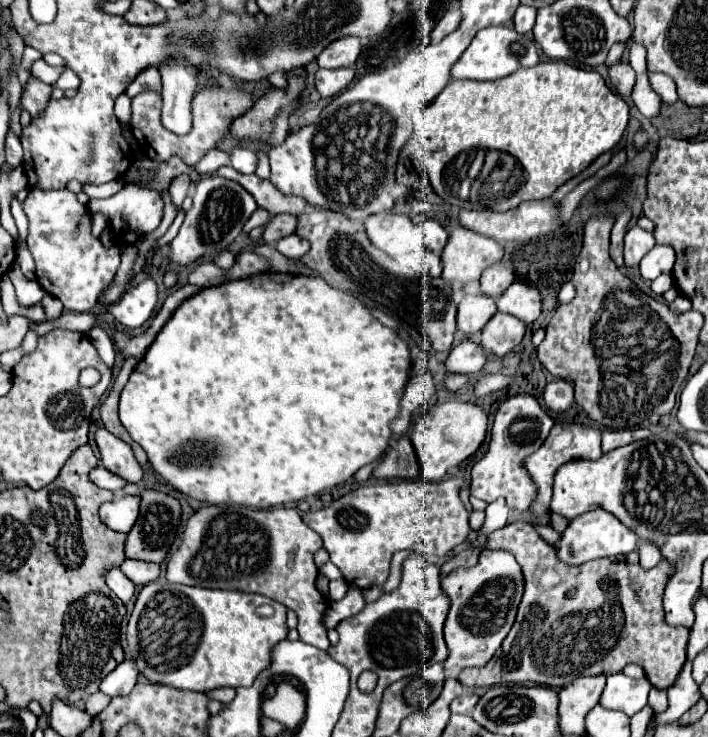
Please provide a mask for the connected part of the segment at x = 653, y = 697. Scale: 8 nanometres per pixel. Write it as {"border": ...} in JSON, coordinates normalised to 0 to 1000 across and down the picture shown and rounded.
{"border":[[[918,935],[918,943],[915,943],[915,954],[924,959],[924,962],[938,962],[941,959],[941,938],[932,938],[932,935]]]}

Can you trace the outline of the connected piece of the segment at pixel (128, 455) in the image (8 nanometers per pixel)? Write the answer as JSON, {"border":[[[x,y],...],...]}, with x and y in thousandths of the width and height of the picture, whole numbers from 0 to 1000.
{"border":[[[147,579],[136,585],[136,601],[138,601],[141,617],[144,617],[141,626],[155,642],[172,647],[181,655],[198,655],[201,653],[201,634],[192,626],[181,601],[161,593]]]}

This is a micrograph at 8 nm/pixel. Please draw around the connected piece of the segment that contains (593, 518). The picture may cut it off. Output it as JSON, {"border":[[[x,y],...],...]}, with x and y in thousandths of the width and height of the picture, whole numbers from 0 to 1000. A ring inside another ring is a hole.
{"border":[[[839,691],[839,693],[831,693],[819,701],[808,704],[805,712],[799,715],[799,720],[794,723],[791,734],[782,739],[785,753],[802,767],[822,767],[836,758],[890,750],[890,748],[898,748],[898,742],[901,742],[898,723],[884,718],[864,696],[859,696],[853,691]]]}

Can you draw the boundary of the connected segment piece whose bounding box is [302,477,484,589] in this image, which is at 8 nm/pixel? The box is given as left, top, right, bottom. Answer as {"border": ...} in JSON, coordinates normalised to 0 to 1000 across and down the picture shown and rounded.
{"border":[[[636,647],[621,655],[565,653],[542,658],[511,658],[452,693],[429,696],[429,710],[444,718],[466,750],[466,761],[483,775],[486,786],[503,796],[520,799],[540,794],[551,777],[551,758],[565,745],[596,753],[630,753],[658,734],[664,715],[681,715],[684,696],[661,693],[650,680],[650,664],[661,658],[655,647]]]}

